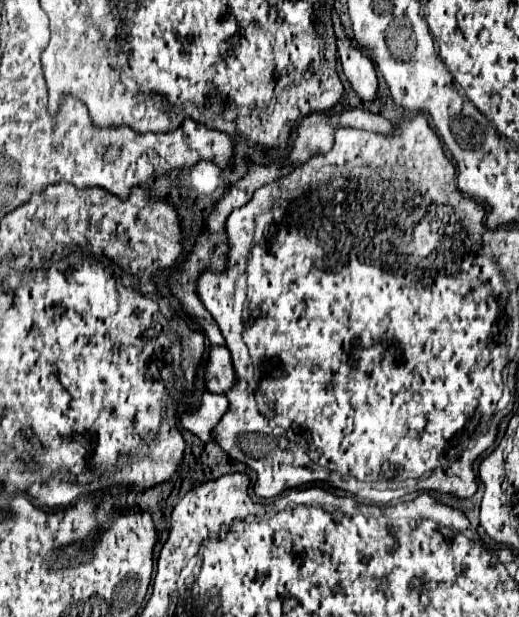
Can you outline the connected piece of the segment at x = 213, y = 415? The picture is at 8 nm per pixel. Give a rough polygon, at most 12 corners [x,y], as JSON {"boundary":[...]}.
{"boundary":[[207,391],[181,425],[205,443],[215,441],[213,429],[229,409],[225,395]]}

